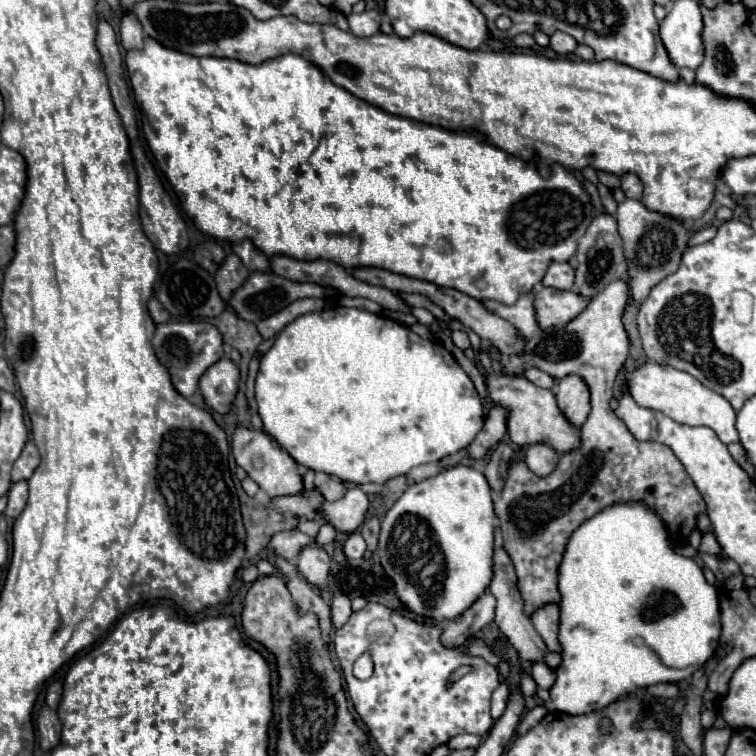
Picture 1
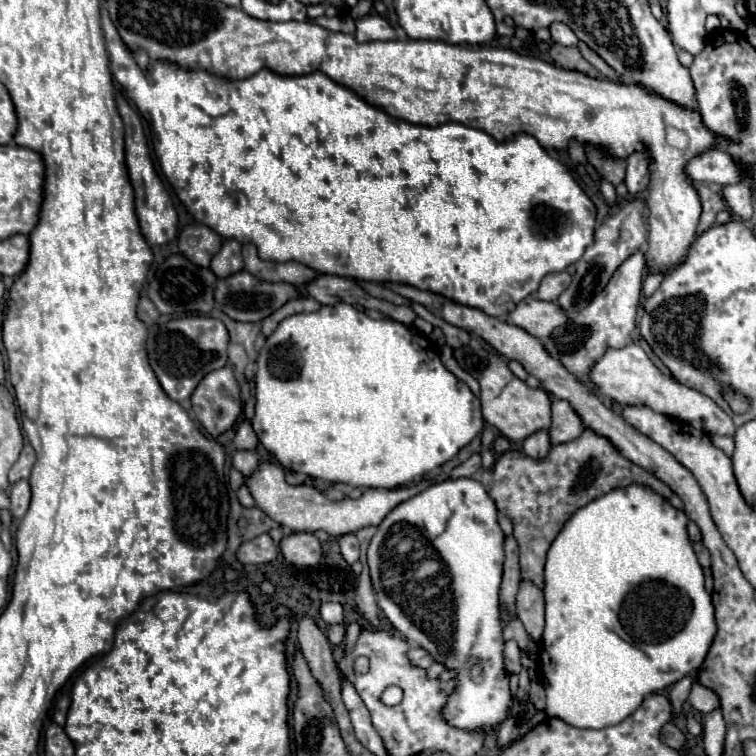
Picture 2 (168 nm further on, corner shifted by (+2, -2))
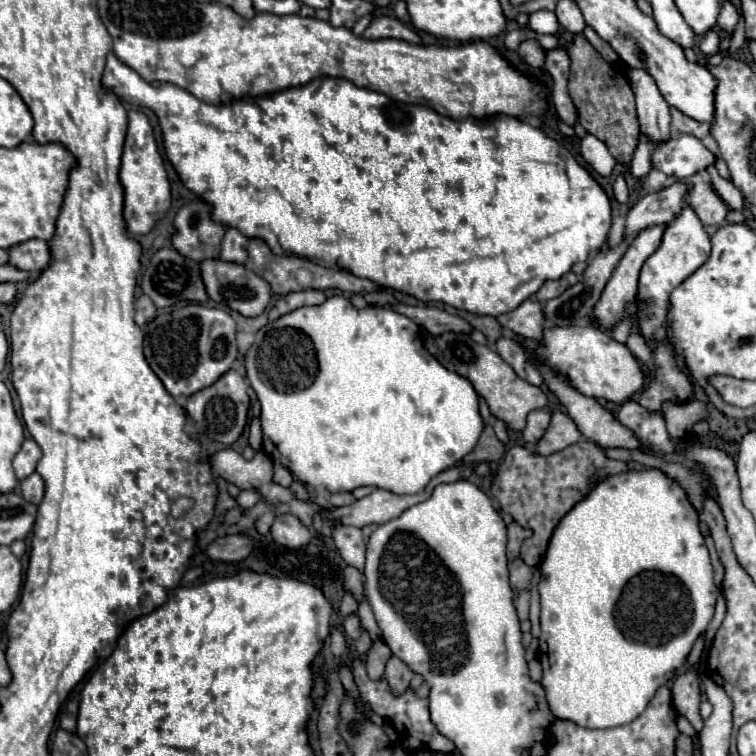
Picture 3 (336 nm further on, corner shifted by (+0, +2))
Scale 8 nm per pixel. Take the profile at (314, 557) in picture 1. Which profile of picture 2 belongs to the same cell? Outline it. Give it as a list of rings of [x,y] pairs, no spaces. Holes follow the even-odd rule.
[[[294,533],[280,541],[284,559],[296,567],[312,567],[320,563],[322,547],[312,533]]]

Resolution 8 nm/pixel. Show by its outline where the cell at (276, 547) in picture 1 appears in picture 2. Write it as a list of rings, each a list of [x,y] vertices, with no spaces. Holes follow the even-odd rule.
[[[268,533],[258,535],[252,541],[246,541],[238,549],[238,559],[242,563],[270,563],[278,557],[280,547],[272,541]]]

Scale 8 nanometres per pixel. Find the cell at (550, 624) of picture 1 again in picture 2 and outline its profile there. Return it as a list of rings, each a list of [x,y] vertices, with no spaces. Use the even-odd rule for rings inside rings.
[[[520,581],[516,597],[518,619],[524,623],[532,641],[540,641],[544,633],[544,593],[530,581]]]

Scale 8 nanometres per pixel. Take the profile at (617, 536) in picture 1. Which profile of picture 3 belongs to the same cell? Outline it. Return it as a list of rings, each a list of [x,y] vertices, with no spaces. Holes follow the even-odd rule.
[[[644,469],[644,471],[626,471],[618,473],[614,477],[606,477],[606,481],[600,481],[566,517],[562,517],[560,525],[552,533],[546,557],[541,562],[541,576],[538,583],[540,597],[541,615],[540,626],[541,635],[539,637],[538,659],[542,663],[542,687],[546,687],[546,699],[550,705],[550,711],[558,719],[568,719],[580,727],[588,729],[608,729],[608,727],[618,727],[634,721],[650,703],[654,697],[656,689],[671,680],[676,671],[684,665],[686,657],[689,655],[694,641],[698,639],[700,633],[706,631],[712,615],[714,615],[714,605],[718,597],[718,589],[714,585],[714,571],[710,563],[710,553],[706,549],[704,537],[700,533],[700,521],[698,521],[698,511],[692,507],[686,491],[670,479],[662,469]],[[658,627],[670,627],[670,629],[684,629],[684,632],[672,639],[660,639],[668,641],[665,644],[652,646],[652,631],[658,631]]]

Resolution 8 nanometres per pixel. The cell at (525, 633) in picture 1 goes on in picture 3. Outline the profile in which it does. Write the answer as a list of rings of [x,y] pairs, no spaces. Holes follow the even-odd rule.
[[[518,523],[508,525],[508,559],[516,559],[520,555],[520,545],[528,537],[528,531],[522,529]]]

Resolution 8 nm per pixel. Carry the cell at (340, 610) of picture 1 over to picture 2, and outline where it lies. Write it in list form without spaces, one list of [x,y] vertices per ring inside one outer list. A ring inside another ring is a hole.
[[[334,623],[334,625],[328,625],[328,639],[332,645],[342,645],[344,643],[344,625],[342,623]]]

